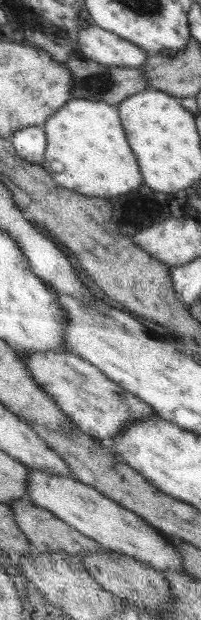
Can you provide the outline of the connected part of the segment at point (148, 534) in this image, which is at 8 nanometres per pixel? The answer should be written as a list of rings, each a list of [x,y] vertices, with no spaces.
[[[29,469],[29,479],[27,479],[25,490],[35,505],[49,510],[54,516],[57,516],[57,519],[65,521],[74,530],[97,541],[103,548],[129,555],[139,561],[145,561],[158,572],[185,574],[181,567],[179,550],[169,539],[163,538],[163,534],[137,514],[110,500],[108,496],[102,495],[88,484],[83,484],[74,477]]]

